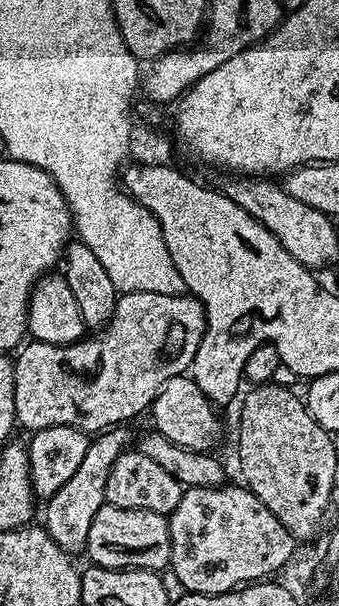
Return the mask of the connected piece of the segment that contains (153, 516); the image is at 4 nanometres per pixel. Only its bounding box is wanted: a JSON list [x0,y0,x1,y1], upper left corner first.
[86,503,169,570]

